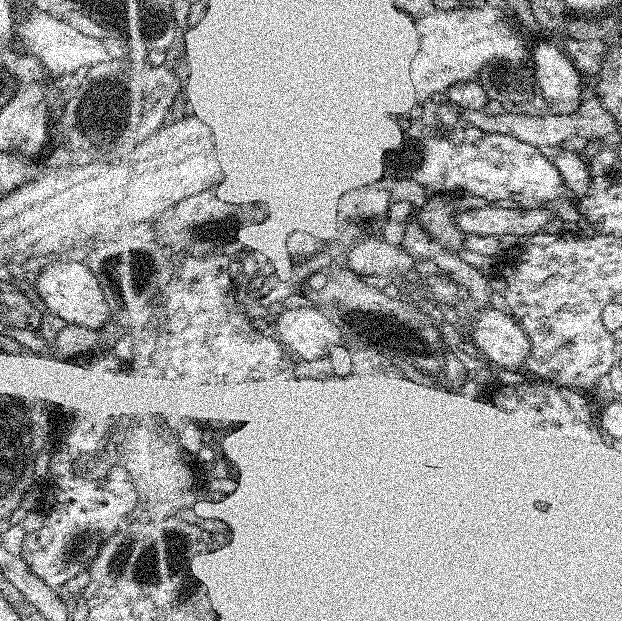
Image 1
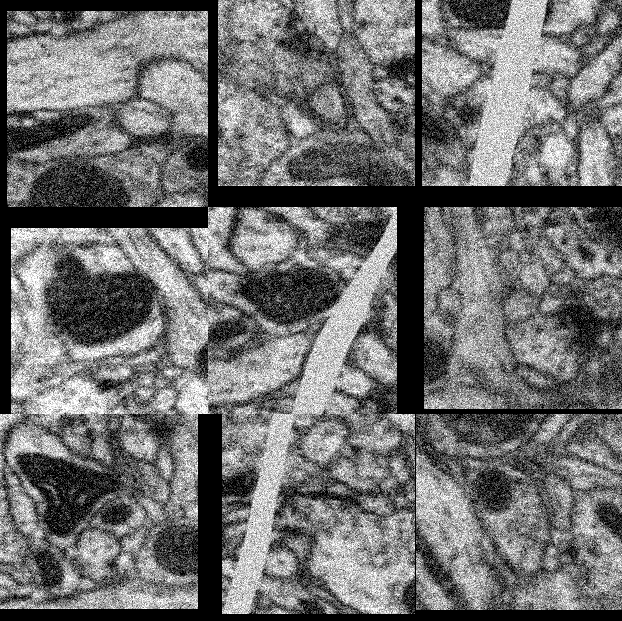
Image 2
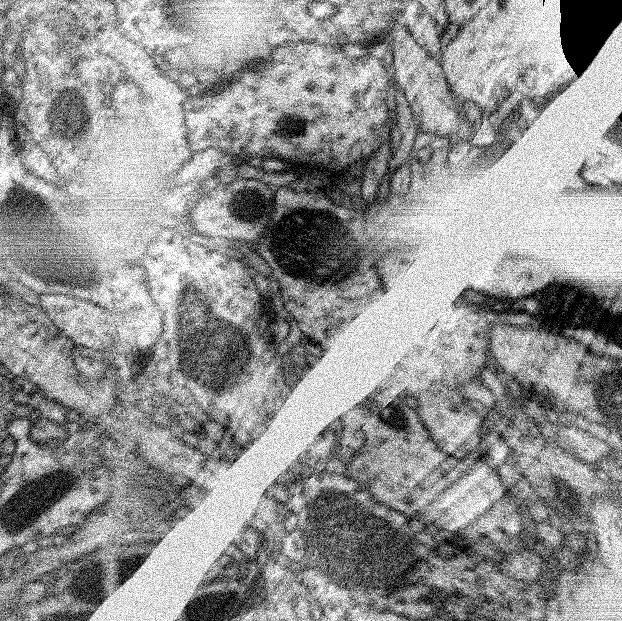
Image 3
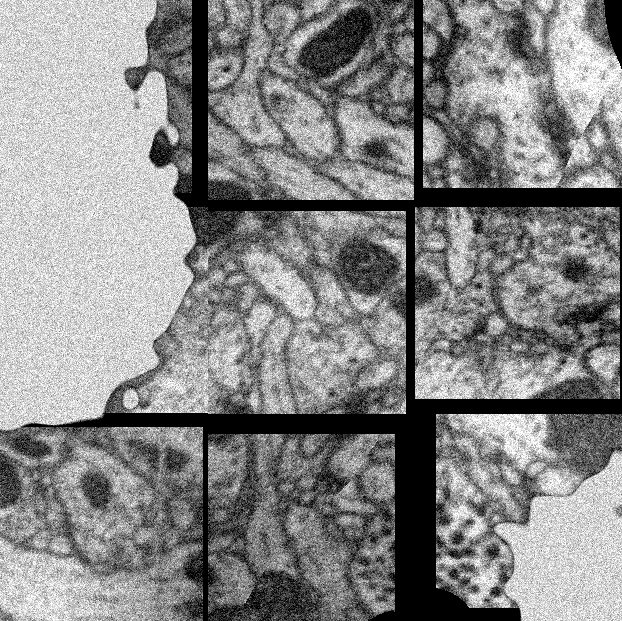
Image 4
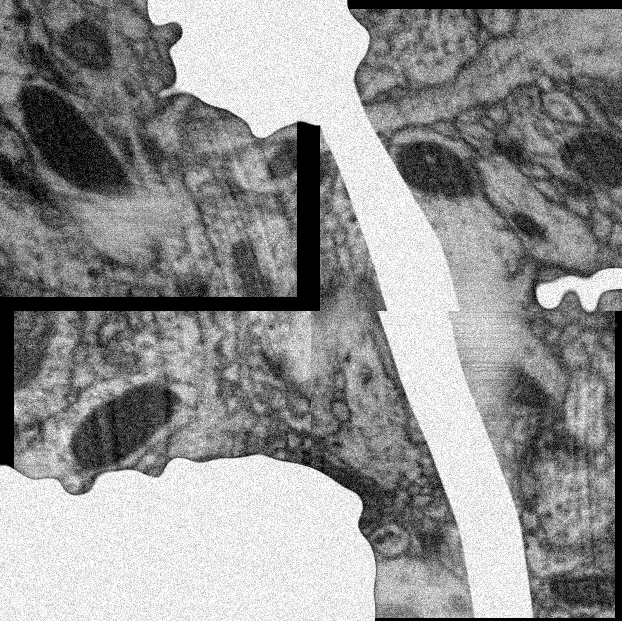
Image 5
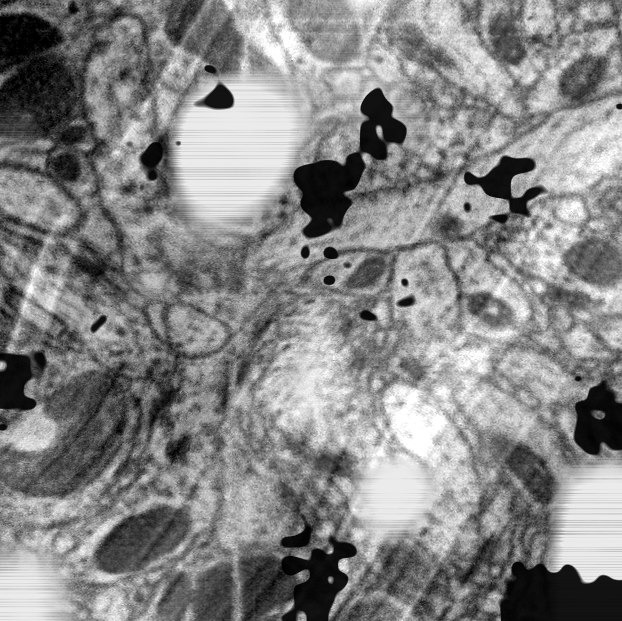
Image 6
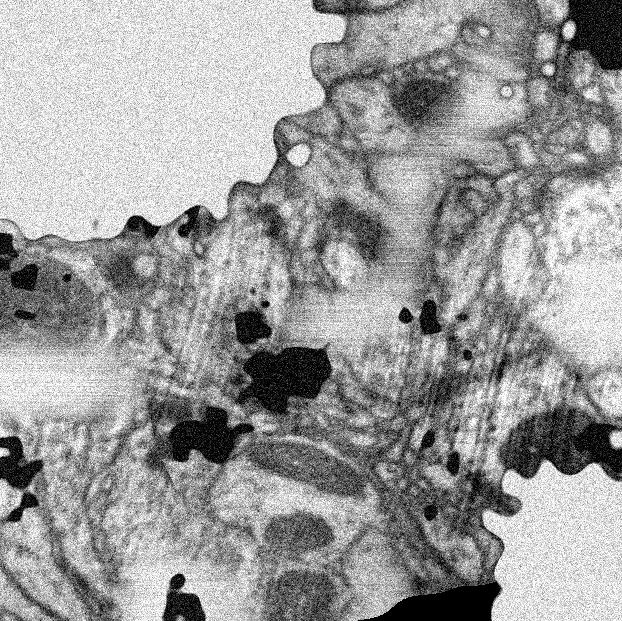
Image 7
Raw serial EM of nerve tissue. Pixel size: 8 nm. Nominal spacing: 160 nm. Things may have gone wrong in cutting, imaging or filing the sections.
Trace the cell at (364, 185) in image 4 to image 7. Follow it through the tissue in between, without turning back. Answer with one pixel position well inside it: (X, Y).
(492, 158)

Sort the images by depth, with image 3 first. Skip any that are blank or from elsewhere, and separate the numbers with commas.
3, 5, 6, 1, 7, 2, 4

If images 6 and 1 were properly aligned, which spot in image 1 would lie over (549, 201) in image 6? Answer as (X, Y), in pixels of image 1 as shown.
(459, 94)

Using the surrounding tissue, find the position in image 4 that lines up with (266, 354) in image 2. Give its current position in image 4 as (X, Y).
(382, 54)

